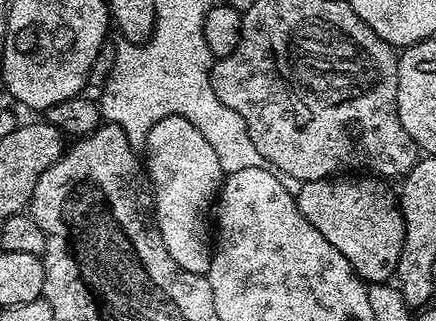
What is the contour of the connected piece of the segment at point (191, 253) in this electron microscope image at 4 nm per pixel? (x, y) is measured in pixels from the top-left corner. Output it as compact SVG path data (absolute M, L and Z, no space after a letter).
M165 117L152 127L146 140L144 165L154 195L154 212L168 255L184 267L184 271L210 272L212 256L212 202L224 180L220 159L212 151L212 143L183 117Z

